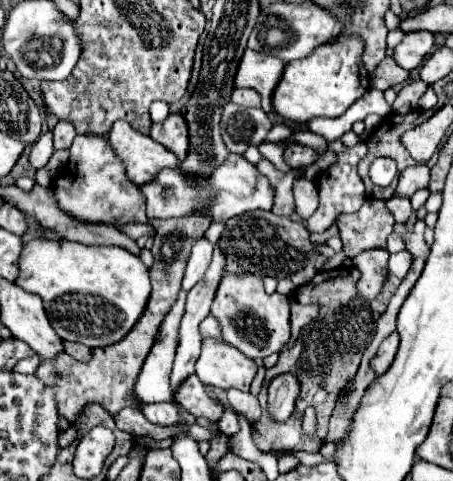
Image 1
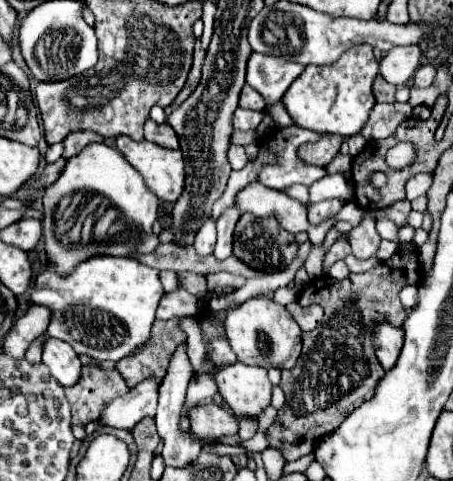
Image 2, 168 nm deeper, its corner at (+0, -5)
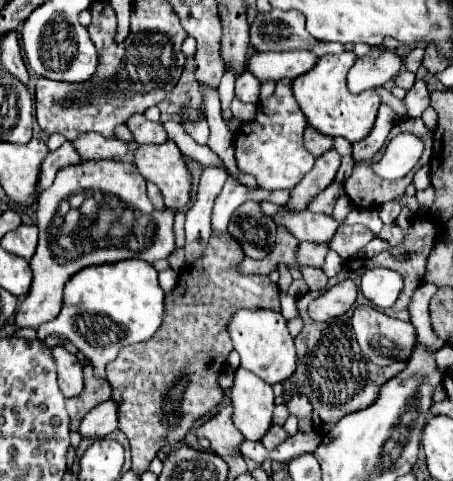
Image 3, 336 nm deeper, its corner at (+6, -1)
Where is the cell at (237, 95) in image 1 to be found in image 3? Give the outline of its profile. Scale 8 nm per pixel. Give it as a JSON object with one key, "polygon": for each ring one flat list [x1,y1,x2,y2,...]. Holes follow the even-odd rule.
{"polygon":[[244,71,236,79,236,97,244,103,258,103,258,93,260,93,260,83,250,71]]}

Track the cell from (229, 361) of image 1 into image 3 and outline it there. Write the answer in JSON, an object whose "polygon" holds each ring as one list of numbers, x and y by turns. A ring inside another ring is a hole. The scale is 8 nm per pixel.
{"polygon":[[238,367,230,389,230,401,234,407,234,425,246,439,260,441,272,423,272,387,266,381,260,381,254,373,248,373,248,369]]}

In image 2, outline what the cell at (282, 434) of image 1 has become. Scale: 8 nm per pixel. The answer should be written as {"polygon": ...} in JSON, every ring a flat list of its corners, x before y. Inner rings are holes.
{"polygon":[[402,243,392,257,382,261,370,273,352,273,352,277,342,281,326,275,306,285,298,303,302,307,318,303,324,309,324,319,314,331,302,335,304,351,298,365,282,373,280,387,288,399,288,407,278,411,278,419,268,431,270,447,280,449,288,461,296,461,302,455,312,453,314,443,338,429,340,423,362,405,362,401,374,397,376,385,386,371,374,357,368,327,372,321,390,321,392,325,402,327,408,313,404,311,398,293,404,285,418,285,418,277,422,277,418,247,414,243],[352,293,358,293,360,299,348,301,348,295]]}

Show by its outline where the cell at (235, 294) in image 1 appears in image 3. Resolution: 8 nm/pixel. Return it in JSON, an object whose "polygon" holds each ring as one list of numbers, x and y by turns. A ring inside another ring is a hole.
{"polygon":[[238,309,228,323,228,333,234,349,242,359,242,365,252,373,256,373,258,377,262,377,266,383,270,385,282,383,294,373,296,369,294,339,288,331,288,325,282,313,272,309]]}

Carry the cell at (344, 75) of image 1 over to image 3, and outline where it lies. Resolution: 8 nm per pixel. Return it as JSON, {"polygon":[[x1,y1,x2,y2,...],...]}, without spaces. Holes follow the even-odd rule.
{"polygon":[[344,51,338,55,322,55,322,57,318,57,316,65,308,73,304,73,292,81,292,91,294,91,296,103,300,105,300,111,304,113,308,125,324,135,330,135,330,137,340,135,352,143,356,143,368,135,368,131,374,125,378,105,380,105,380,97,372,89,358,93,358,95,352,95,348,91,346,73,354,65,356,59,358,57,354,51]]}

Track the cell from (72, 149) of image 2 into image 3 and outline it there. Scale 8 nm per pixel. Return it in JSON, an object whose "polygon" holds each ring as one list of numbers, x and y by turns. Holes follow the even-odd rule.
{"polygon":[[82,133,72,141,80,157,84,159,114,159,122,157,128,151,128,143,120,139,106,139,100,133]]}

